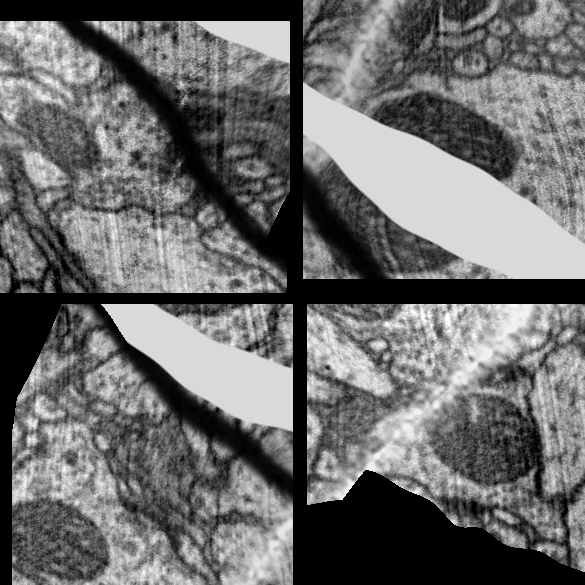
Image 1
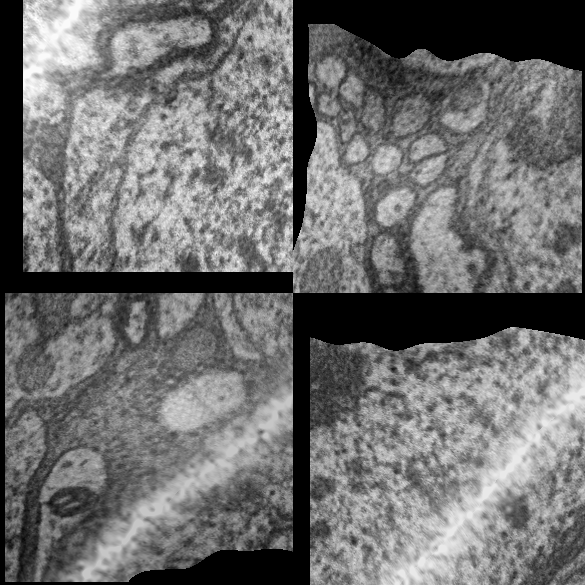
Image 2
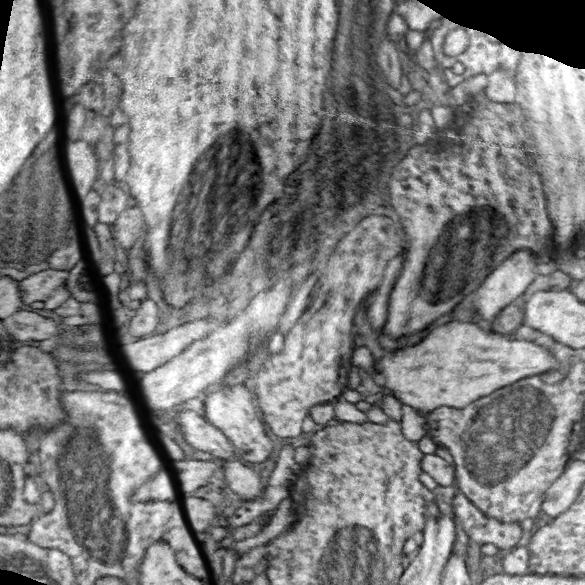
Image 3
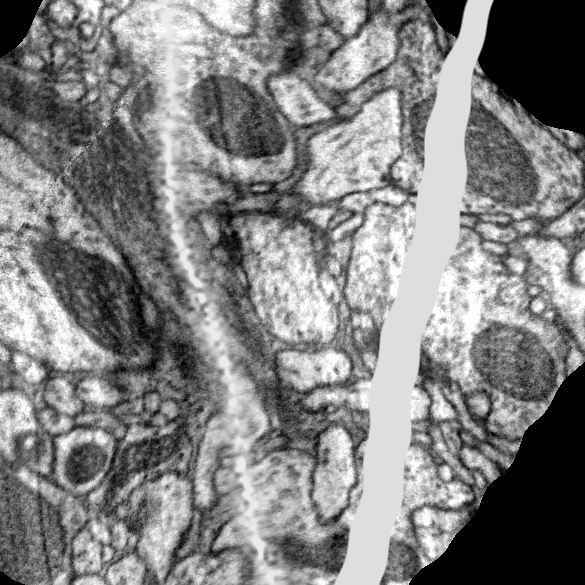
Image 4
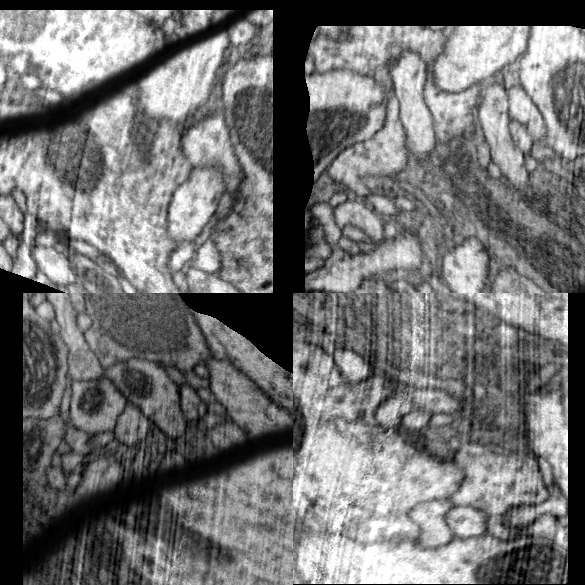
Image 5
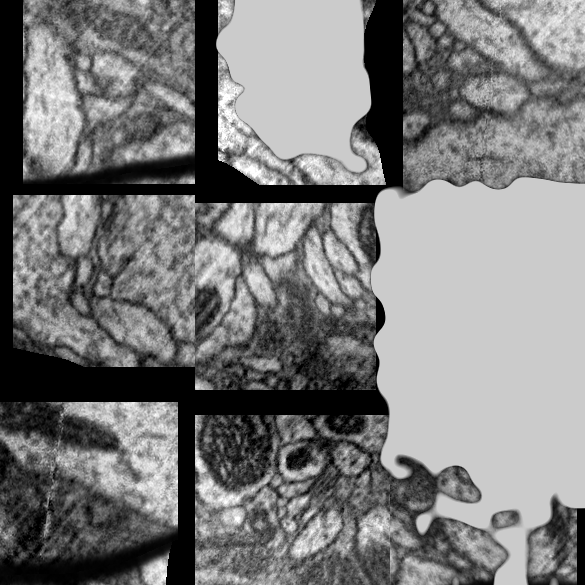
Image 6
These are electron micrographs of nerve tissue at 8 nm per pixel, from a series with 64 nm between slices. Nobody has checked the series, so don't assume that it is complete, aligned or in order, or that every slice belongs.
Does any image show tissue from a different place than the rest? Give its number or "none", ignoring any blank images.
2

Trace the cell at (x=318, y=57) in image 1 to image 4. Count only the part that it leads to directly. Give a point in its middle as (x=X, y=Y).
(x=224, y=484)

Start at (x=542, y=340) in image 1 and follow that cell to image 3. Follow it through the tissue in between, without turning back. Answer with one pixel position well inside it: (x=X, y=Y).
(x=391, y=407)

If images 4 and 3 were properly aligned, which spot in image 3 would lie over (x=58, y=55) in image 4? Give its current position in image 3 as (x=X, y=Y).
(x=419, y=58)

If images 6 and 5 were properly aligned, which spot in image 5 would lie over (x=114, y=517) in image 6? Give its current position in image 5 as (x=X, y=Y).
(x=489, y=320)

